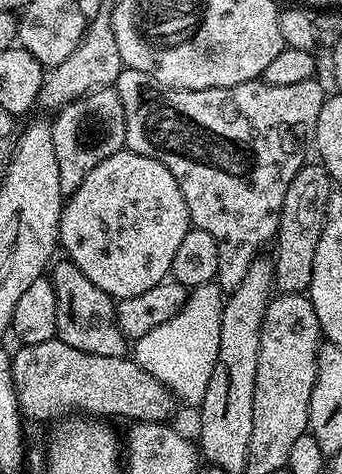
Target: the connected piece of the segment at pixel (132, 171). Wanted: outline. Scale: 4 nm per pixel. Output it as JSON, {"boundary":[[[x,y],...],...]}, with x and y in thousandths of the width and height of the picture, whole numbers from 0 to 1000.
{"boundary":[[[360,312],[316,329],[316,338],[292,338],[292,346],[246,371],[246,388],[190,420],[170,506],[178,525],[193,525],[190,542],[216,553],[222,565],[234,565],[234,574],[292,608],[292,616],[316,616],[342,633],[409,624],[409,616],[433,616],[433,608],[456,608],[456,599],[488,593],[503,540],[515,540],[526,506],[538,506],[558,481],[550,430],[538,405],[526,405],[526,388],[515,388],[515,371],[503,371],[468,338]]]}

